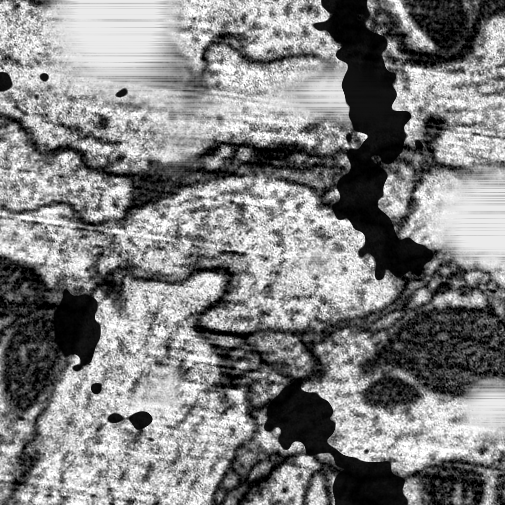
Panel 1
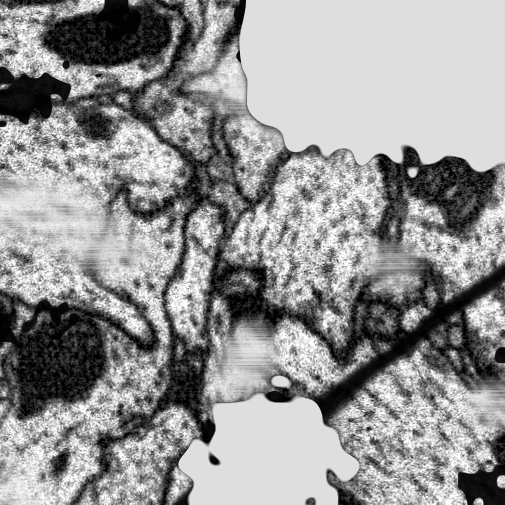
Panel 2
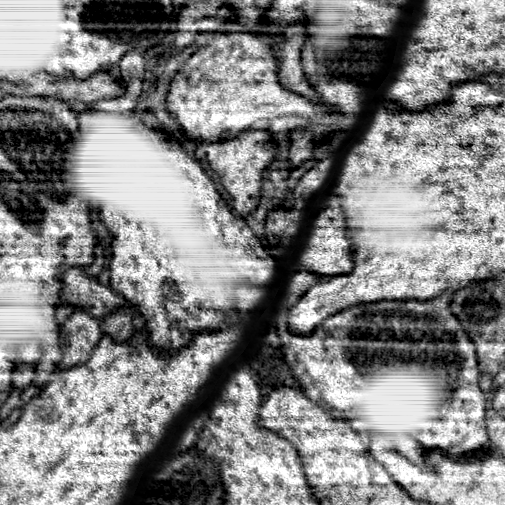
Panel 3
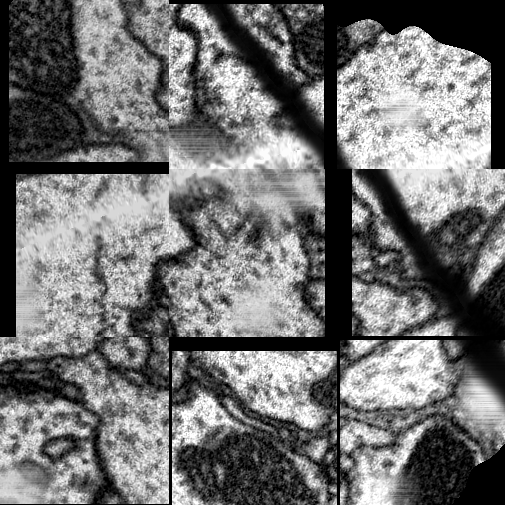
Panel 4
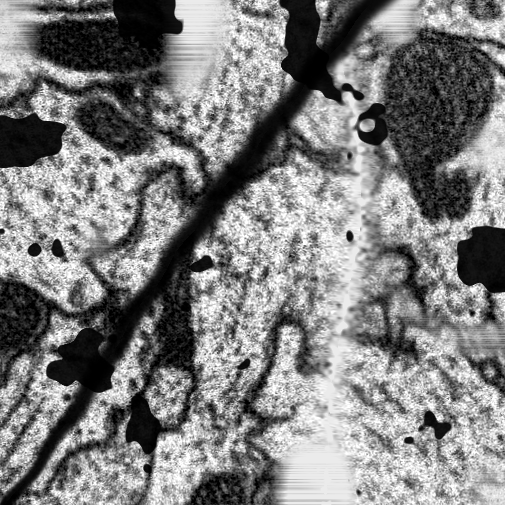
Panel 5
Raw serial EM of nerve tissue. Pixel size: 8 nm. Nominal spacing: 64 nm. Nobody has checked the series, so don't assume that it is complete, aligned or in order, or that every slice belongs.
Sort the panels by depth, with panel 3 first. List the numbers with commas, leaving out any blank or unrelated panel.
3, 2, 4, 1, 5

